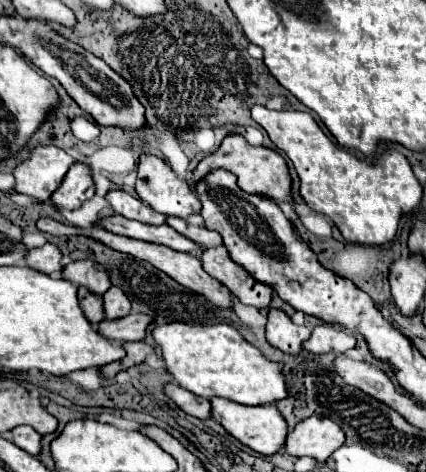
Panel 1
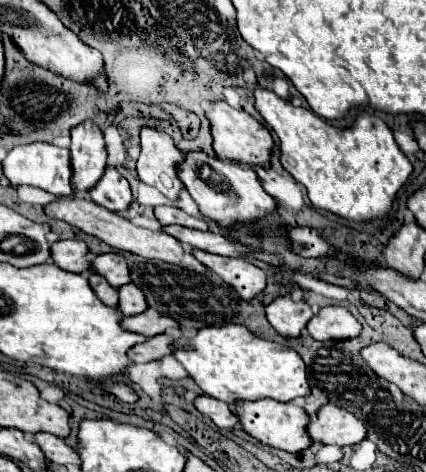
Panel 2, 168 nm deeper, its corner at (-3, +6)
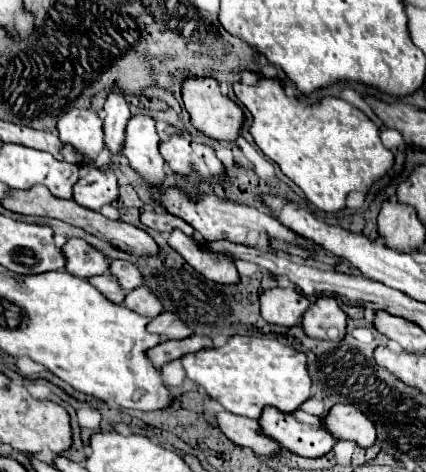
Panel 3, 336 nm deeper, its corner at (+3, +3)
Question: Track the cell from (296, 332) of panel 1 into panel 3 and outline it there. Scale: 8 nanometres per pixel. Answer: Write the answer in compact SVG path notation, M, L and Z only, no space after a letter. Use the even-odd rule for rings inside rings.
M270 288L260 296L260 310L264 320L278 326L294 326L308 306L310 300L296 288Z

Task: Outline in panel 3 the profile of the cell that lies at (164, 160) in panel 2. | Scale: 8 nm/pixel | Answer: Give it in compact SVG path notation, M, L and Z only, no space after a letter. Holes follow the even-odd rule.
M132 114L126 124L122 154L150 186L158 186L164 180L164 158L158 152L158 144L154 120L148 114Z

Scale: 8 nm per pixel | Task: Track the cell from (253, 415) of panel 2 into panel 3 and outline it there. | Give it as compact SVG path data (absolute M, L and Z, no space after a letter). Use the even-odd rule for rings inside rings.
M264 408L262 418L258 422L264 432L268 432L268 436L272 436L278 444L284 444L286 450L298 456L326 456L338 442L338 438L334 438L324 428L322 418L306 414L304 410L284 414L276 408Z

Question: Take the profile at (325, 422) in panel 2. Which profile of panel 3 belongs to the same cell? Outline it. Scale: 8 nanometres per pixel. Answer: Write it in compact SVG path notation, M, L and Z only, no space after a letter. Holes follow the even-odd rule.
M336 404L324 418L328 432L340 440L354 440L358 446L368 448L376 442L374 422L352 404Z

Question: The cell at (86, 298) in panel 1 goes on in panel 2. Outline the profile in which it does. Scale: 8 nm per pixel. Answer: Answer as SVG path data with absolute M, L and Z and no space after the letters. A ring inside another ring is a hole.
M92 273L92 275L88 275L88 281L90 281L90 287L92 287L92 291L96 293L96 297L104 303L104 305L108 305L108 307L118 307L118 291L114 289L114 287L110 287L102 277L98 277L96 273Z

